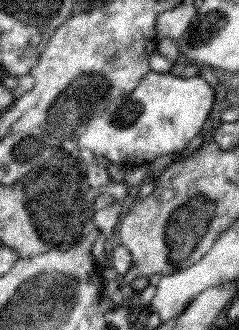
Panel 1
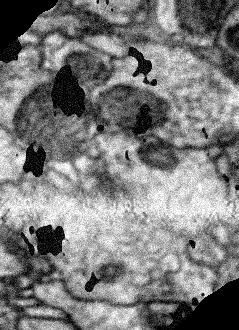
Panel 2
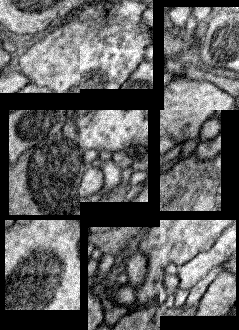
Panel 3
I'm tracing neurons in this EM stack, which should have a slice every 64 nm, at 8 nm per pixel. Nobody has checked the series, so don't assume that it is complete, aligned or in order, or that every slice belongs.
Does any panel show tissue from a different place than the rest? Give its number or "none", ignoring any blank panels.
none

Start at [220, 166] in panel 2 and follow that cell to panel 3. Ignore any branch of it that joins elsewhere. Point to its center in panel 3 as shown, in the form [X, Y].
[173, 65]

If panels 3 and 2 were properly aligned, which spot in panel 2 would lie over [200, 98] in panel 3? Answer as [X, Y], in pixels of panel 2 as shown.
[217, 189]

